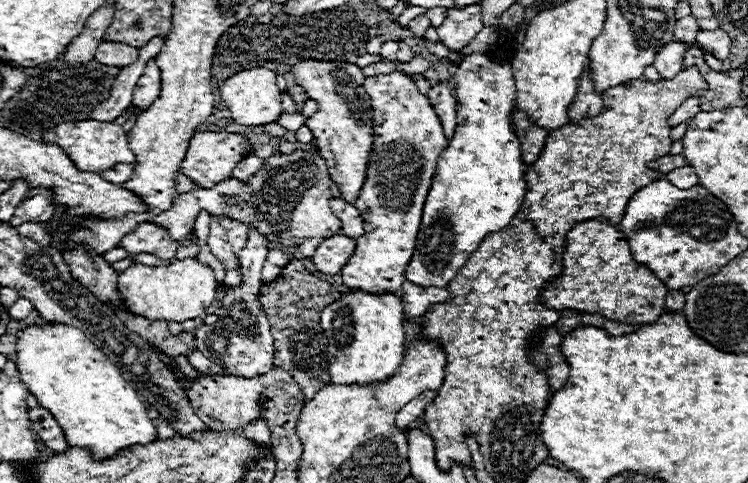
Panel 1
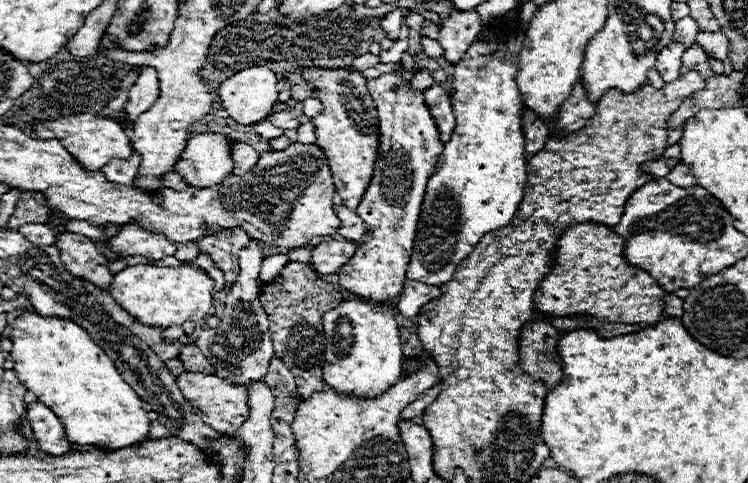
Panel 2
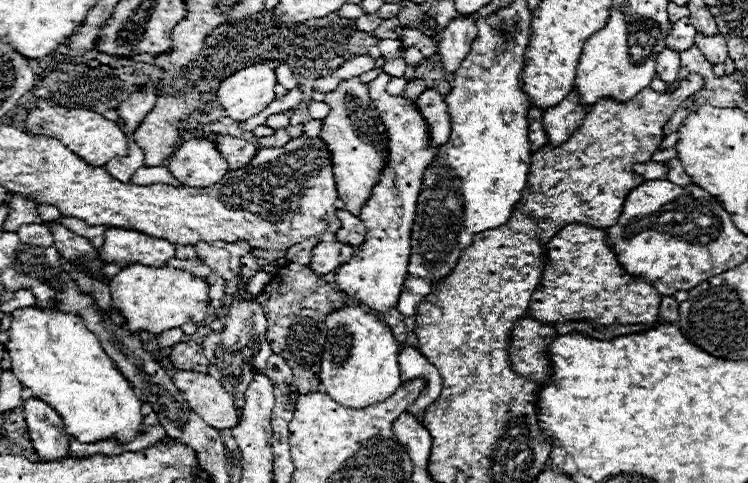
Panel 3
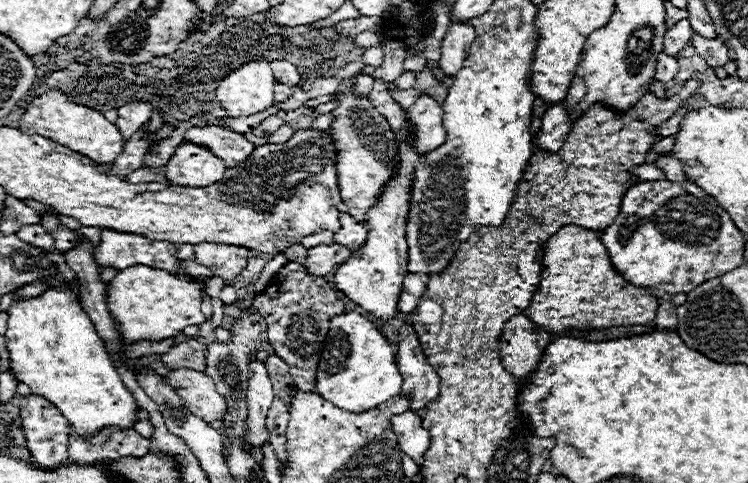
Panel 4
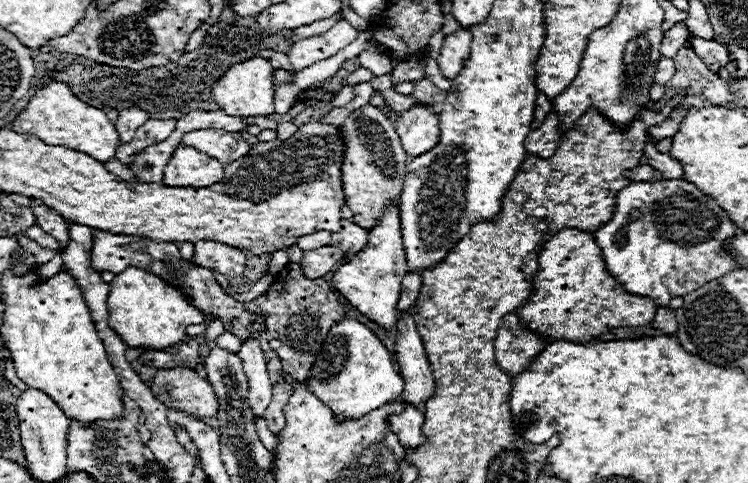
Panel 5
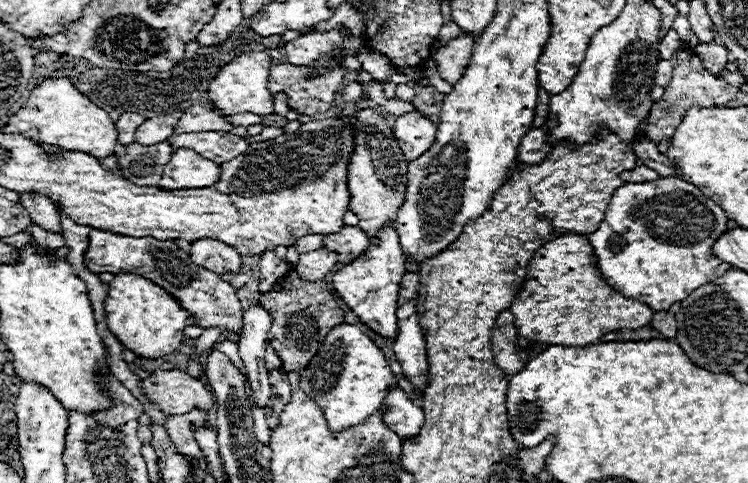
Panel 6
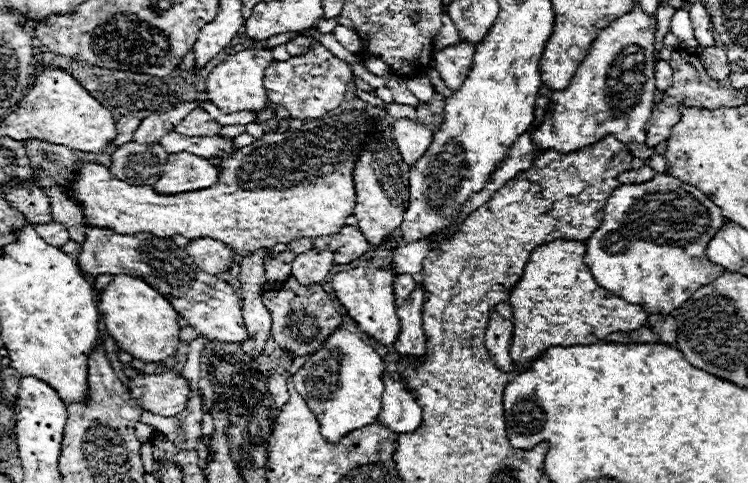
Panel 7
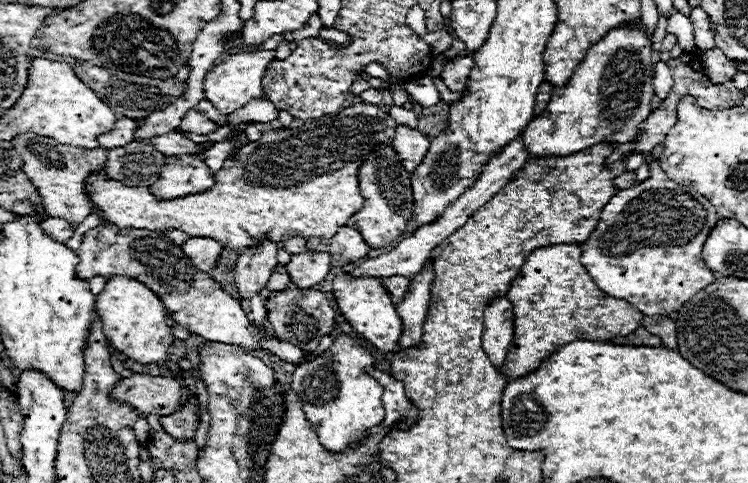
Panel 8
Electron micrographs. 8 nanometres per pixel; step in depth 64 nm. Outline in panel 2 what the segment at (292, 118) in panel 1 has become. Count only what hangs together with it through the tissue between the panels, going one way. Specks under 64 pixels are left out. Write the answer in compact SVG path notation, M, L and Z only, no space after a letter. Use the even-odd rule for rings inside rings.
M284 110L284 112L276 112L272 118L268 118L274 126L278 126L278 128L288 128L288 130L294 130L294 128L298 128L302 122L298 120L298 116L296 114L292 114L292 112L288 112L288 110Z

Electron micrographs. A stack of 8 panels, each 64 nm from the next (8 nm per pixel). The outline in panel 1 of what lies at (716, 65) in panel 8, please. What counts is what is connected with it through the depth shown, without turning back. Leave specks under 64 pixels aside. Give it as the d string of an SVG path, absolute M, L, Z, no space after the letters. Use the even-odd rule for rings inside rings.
M716 28L716 30L700 30L700 32L696 34L696 44L698 44L704 52L708 52L708 54L720 58L720 60L726 60L726 58L730 56L732 40L728 38L728 34L726 34L724 30Z

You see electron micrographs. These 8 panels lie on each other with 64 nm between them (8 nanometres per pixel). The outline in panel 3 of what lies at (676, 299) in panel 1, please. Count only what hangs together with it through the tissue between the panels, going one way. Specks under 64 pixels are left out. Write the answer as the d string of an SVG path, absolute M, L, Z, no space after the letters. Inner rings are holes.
M664 296L660 304L660 322L678 322L680 318L680 302L674 300L672 296Z

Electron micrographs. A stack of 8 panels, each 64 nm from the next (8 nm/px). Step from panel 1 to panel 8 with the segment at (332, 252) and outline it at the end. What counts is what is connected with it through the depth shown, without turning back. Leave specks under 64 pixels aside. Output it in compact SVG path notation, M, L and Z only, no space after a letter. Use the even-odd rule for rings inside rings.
M302 252L302 254L294 254L286 266L296 286L310 288L328 276L330 256L328 252Z

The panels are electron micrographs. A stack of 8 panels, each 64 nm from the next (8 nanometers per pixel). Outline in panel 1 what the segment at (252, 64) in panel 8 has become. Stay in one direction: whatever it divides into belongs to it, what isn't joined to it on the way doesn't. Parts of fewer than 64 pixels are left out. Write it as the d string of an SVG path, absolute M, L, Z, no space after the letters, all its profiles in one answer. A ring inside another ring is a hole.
M250 68L246 72L238 72L232 78L224 80L220 86L220 94L232 118L244 126L264 126L276 122L282 110L282 92L276 86L276 74L268 68Z

